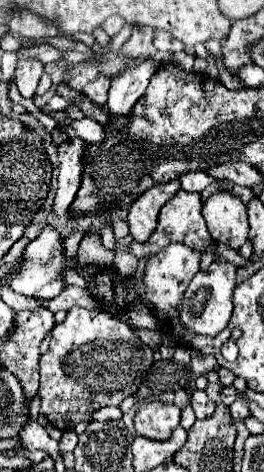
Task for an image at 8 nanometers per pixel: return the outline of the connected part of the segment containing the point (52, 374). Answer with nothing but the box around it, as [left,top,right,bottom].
[39,307,153,431]

